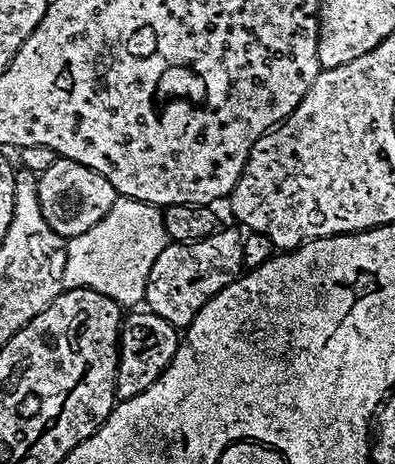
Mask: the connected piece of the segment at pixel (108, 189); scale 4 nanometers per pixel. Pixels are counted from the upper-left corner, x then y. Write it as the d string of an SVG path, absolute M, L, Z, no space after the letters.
M57 157L47 169L39 172L38 190L40 205L44 208L44 216L48 218L52 231L66 241L98 225L98 221L102 221L106 213L110 213L118 198L114 185L110 185L110 181L102 177L102 173L63 157Z

